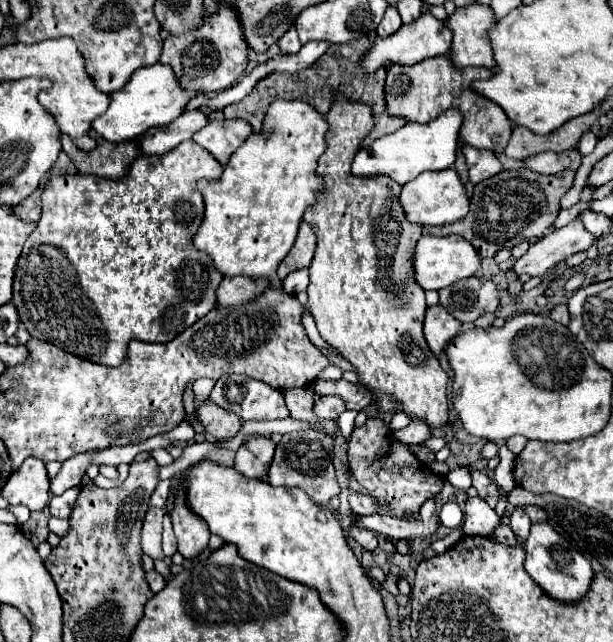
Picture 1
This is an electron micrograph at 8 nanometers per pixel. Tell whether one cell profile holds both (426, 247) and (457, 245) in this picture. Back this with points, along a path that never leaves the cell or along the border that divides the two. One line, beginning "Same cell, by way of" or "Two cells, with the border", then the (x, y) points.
Same cell, by way of (444, 245)

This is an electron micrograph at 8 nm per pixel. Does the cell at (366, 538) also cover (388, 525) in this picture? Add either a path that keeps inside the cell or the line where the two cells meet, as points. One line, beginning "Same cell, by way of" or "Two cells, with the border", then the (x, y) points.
Two cells, with the border (353, 523), (359, 525), (360, 527), (366, 528), (367, 530), (372, 530), (373, 532), (376, 532), (376, 535), (378, 535)

